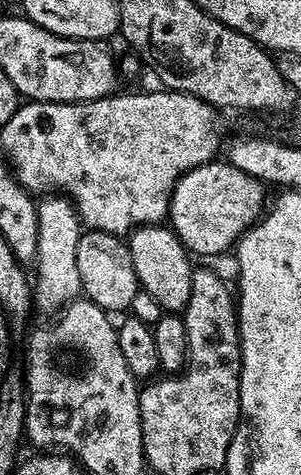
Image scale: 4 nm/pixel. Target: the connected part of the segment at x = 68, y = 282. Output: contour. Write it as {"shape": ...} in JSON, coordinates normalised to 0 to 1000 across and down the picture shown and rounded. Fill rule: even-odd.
{"shape":[[[166,404],[143,417],[153,419],[123,427],[126,503],[113,509],[113,526],[126,533],[126,587],[116,583],[106,594],[106,636],[146,659],[189,663],[272,619],[266,562],[252,558],[252,514],[266,514],[279,469],[243,425],[203,406]]]}

